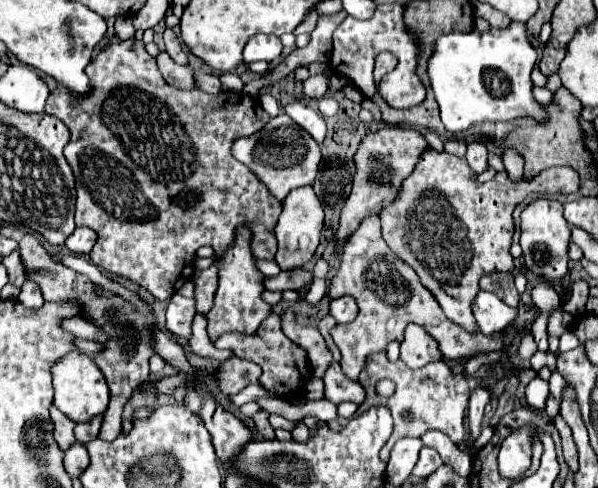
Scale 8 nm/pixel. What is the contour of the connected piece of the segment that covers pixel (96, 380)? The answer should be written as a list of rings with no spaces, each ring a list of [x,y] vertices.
[[[66,353],[52,365],[52,383],[54,383],[54,407],[58,407],[72,421],[82,423],[90,421],[94,415],[100,415],[108,407],[108,385],[102,377],[98,365],[86,353]]]

